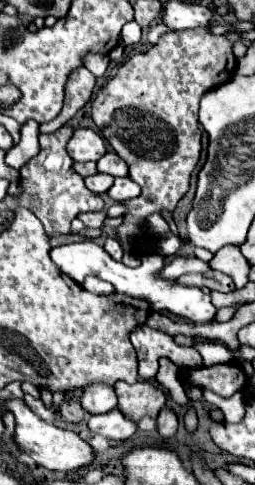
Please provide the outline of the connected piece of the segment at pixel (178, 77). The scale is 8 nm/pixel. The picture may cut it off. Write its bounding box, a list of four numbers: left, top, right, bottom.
[91,21,237,251]

